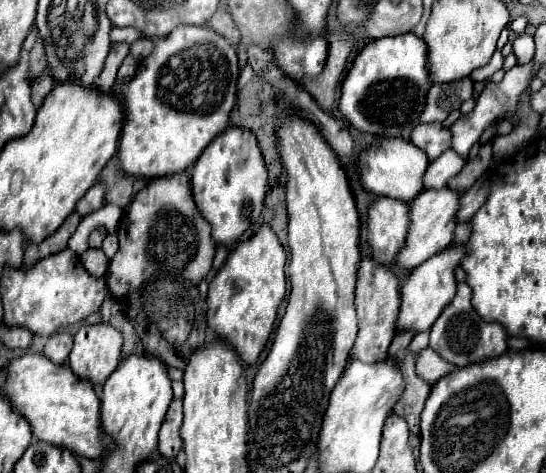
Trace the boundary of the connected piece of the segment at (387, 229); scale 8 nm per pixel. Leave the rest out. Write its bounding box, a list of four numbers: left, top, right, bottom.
[368,198,408,264]

